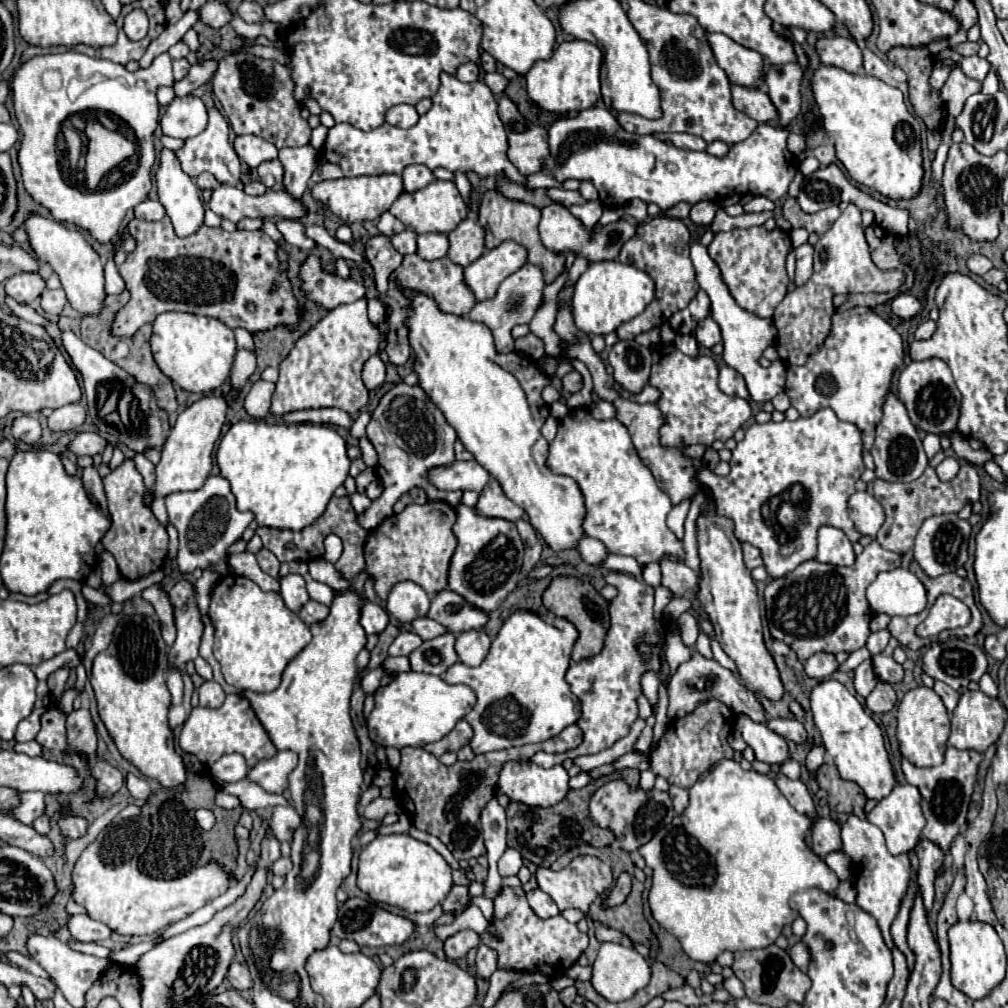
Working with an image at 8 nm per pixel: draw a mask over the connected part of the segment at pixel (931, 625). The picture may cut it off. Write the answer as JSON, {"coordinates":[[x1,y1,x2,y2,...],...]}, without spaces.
{"coordinates":[[941,595,935,601,935,605,931,607,927,619,917,627,917,635,931,637,931,635,937,635,945,629,963,627,969,621,971,621,971,613,963,601,959,601,951,595]]}

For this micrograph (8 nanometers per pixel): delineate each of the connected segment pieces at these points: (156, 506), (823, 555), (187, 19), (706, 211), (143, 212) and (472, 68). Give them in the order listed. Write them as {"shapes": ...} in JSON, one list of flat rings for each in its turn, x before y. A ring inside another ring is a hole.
{"shapes":[[[159,497,159,499,155,499,153,503,151,503,151,511,153,511,153,515,157,517,157,521,163,525,163,527,167,527,169,525,169,519,167,519,167,509,165,509,165,501]],[[821,527,819,529,819,557,821,563,829,565,853,565,855,553,841,529]],[[187,11,177,23,167,25,165,31,163,31,163,33,161,33,161,35,147,47,145,55,143,55,141,61,139,61,139,67,149,67,157,55,165,53,171,45,179,43,179,41,183,39,185,31,187,31,189,27,193,27,195,21,197,21,197,11]],[[701,201,701,203,695,203,693,209,691,209,691,221,695,225,703,225,703,227,709,227,713,217,717,213,717,205,711,203,711,201]],[[151,199,143,201,143,203,137,205,133,211,135,211,135,217,137,217,137,219,145,219,145,221,159,221,159,219,163,219,163,215,165,215,163,205,161,205,159,201,151,201]],[[463,63,463,65,459,65,455,75,457,75,457,79,463,79,463,81,477,81,479,79,479,67,475,63]]]}

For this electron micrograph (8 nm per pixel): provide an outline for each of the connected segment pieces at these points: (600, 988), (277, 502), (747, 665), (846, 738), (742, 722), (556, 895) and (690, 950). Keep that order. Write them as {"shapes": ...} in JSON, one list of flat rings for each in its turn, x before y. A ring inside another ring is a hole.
{"shapes":[[[603,943,597,959,593,963,593,977,591,977,591,985,595,987,595,991,599,995,603,995,607,1001,611,1003,619,1003,619,1001,627,1001,631,999,631,995,635,995,639,989,647,987,651,979,650,964,643,959,635,949,623,947,619,943]],[[239,421,231,425,229,431,221,437,215,459,221,475,231,483,231,491,237,499,239,511,251,511,259,525,291,531,301,531,319,515,323,515,333,491,343,485,345,477,349,475,351,465,343,437,333,427,313,423,285,425,265,421]],[[701,515,697,519,697,541,701,557,701,581,697,599,715,627,715,637,719,645,735,661,737,671,749,689,771,701,783,699,785,687,779,679,777,665,763,643,757,587,751,579,749,569,743,563,741,543,733,535,733,521,717,515]],[[835,679,817,683,809,693,809,703,815,727,821,733,823,747,827,755,833,757,839,775,847,781,855,781,865,791,867,799,885,799,895,785,895,775,885,751,879,725,865,713,861,703,847,691,847,687]],[[737,715,737,729,741,731,745,743,755,751,757,761,779,765,789,759,787,741,765,723,755,723,747,715]],[[579,855,573,859,573,871,571,871,571,865,561,869,561,871,551,871,551,869,545,869,545,867,539,867,537,873,537,883,539,887,551,895,551,899,557,903,559,911,563,909,569,909,569,907,575,907,575,909,581,909,583,913,589,913,589,905,605,891,611,887,613,883,613,873,609,871,609,865,605,865,601,859,597,857,591,857,591,855]],[[733,759,719,761,689,789,687,809,675,815,671,825,639,849,641,857,653,869,653,885,649,891,653,919,679,939,683,951,693,961,713,963,723,951,747,951,773,945,783,927,797,919,797,913,789,907,793,893,817,887,835,897,839,885,837,875,805,843,815,821,815,817,797,813,767,775,745,771]]]}

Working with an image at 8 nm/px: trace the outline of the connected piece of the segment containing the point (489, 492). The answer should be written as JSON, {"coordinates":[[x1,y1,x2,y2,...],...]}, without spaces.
{"coordinates":[[489,479,487,487,479,493,475,511,483,517,499,517,507,521,517,521,525,515,525,511,519,505,515,505,511,499,505,497,501,485,495,479]]}

